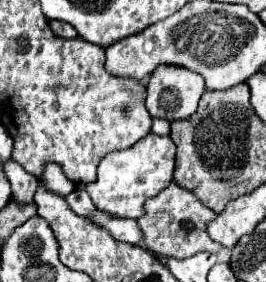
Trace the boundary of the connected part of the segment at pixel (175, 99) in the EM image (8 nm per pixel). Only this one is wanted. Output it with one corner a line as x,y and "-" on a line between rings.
163,65
151,73
151,79
147,83
145,105
153,117
161,117
161,119
169,119
169,121
185,119
187,115
193,115
193,111
197,109
197,103
199,103
199,97
203,95
203,91
205,91
205,83
203,83
203,77
199,73
187,71
183,67

